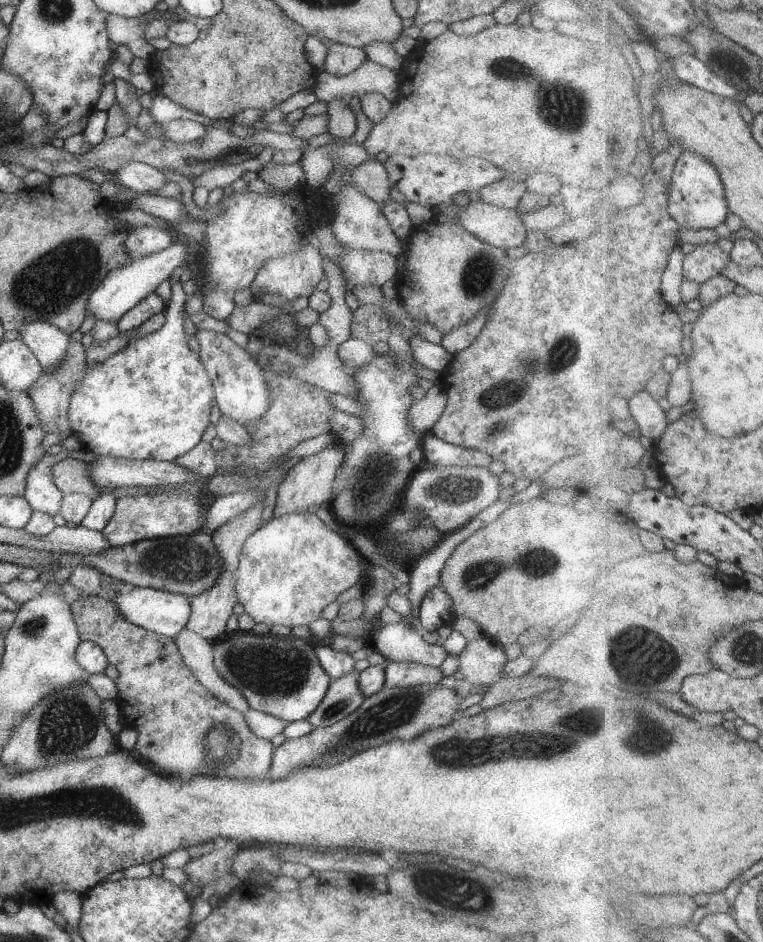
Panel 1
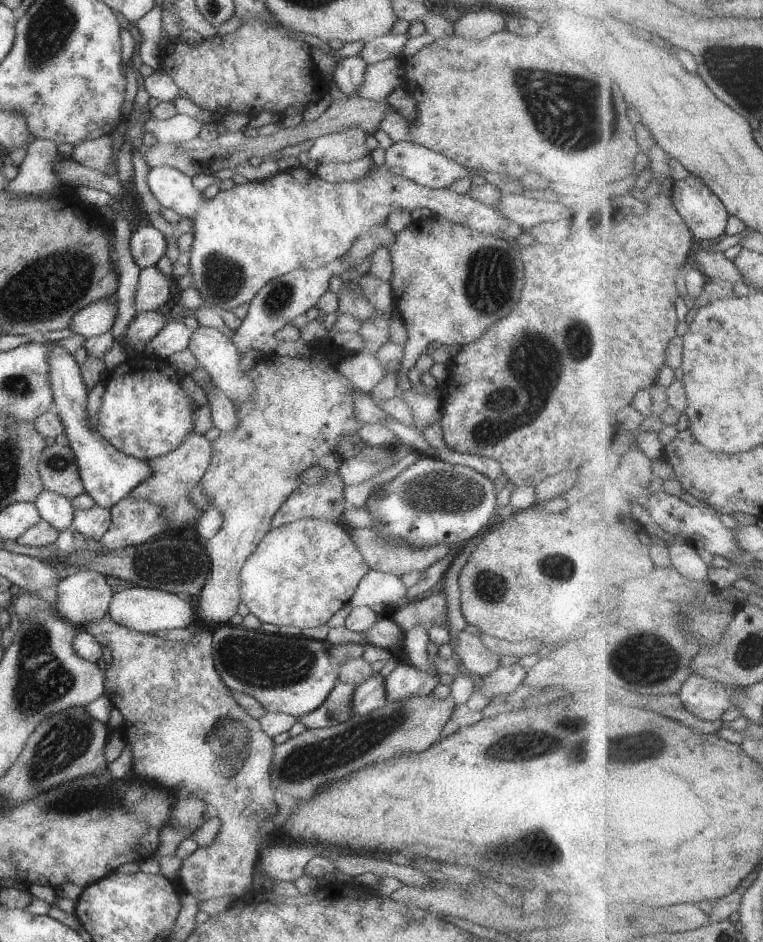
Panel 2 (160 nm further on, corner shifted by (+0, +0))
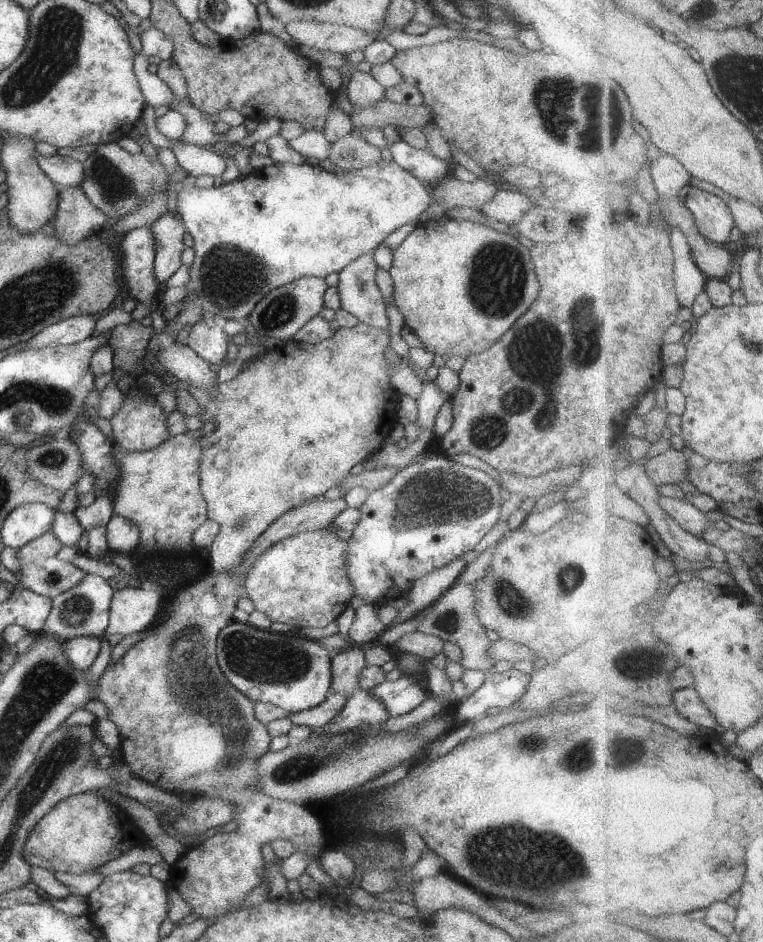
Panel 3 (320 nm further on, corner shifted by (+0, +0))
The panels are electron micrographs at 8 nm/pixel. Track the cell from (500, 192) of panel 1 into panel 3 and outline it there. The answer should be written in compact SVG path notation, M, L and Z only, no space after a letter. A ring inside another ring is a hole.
M451 175L439 180L429 189L433 202L430 202L430 206L419 214L418 220L423 224L444 217L445 212L453 206L479 210L485 202L492 200L497 192L493 184L487 183L483 178L465 183L456 180Z

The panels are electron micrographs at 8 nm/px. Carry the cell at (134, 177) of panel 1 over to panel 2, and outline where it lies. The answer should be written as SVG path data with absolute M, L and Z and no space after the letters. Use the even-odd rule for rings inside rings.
M373 164L363 178L342 183L320 180L315 171L309 171L305 167L286 168L264 179L245 181L240 185L234 184L229 190L219 190L210 199L206 199L202 191L191 185L190 176L167 165L149 169L146 184L160 206L170 208L181 218L189 218L192 222L194 231L188 260L191 286L195 287L205 304L221 311L230 311L239 304L248 303L268 280L286 272L295 269L315 270L336 258L345 257L351 243L359 235L383 225L388 214L398 209L408 213L414 208L429 208L434 216L505 241L514 241L521 231L495 208L481 204L467 194L457 194L451 188L432 189L421 186L393 174L384 164Z

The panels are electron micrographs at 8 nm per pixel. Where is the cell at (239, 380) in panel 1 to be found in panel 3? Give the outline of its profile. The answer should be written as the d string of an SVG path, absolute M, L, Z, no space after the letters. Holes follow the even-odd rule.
M203 316L203 320L191 326L183 344L216 370L225 358L228 339L218 319Z

